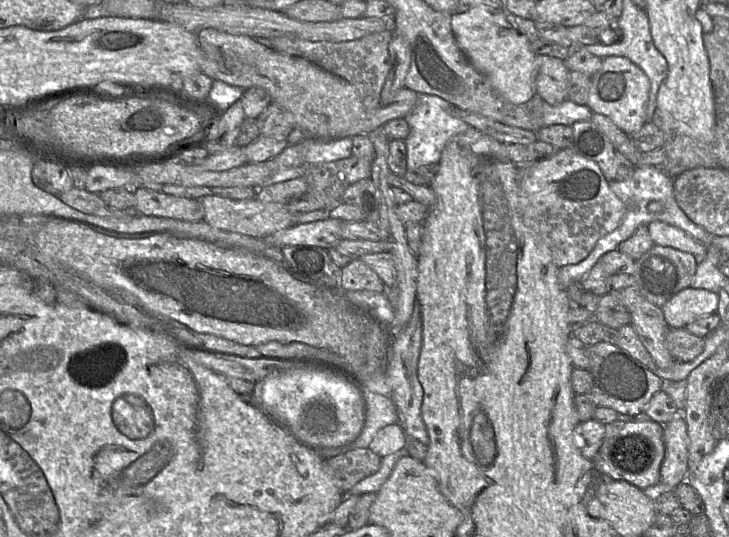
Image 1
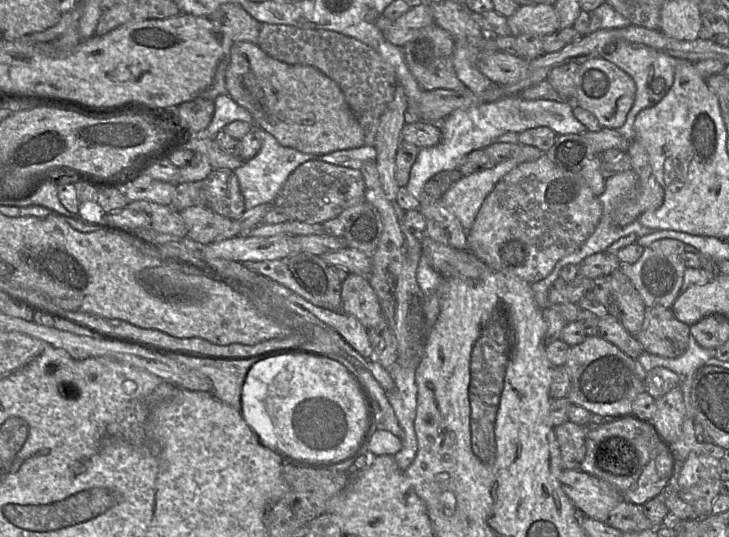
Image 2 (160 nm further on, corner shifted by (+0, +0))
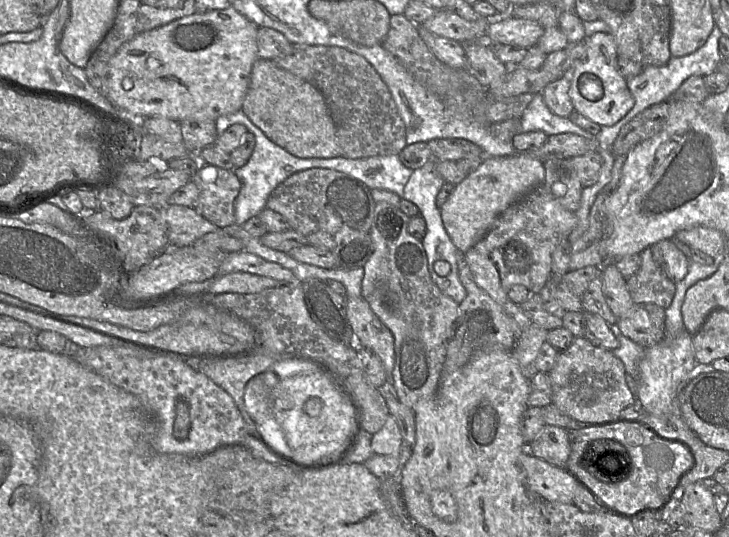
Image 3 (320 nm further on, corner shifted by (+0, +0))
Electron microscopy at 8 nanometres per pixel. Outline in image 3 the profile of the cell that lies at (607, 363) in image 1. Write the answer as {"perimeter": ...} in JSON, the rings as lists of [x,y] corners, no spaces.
{"perimeter":[[[574,337],[571,345],[558,353],[548,375],[552,389],[551,404],[580,422],[610,422],[618,418],[620,412],[636,399],[626,383],[623,362],[612,350],[595,346],[585,337]]]}

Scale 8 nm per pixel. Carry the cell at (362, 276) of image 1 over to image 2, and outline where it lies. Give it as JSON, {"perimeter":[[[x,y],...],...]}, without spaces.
{"perimeter":[[[349,273],[341,284],[341,310],[355,317],[365,328],[372,329],[383,321],[378,297],[368,279],[356,273]]]}

